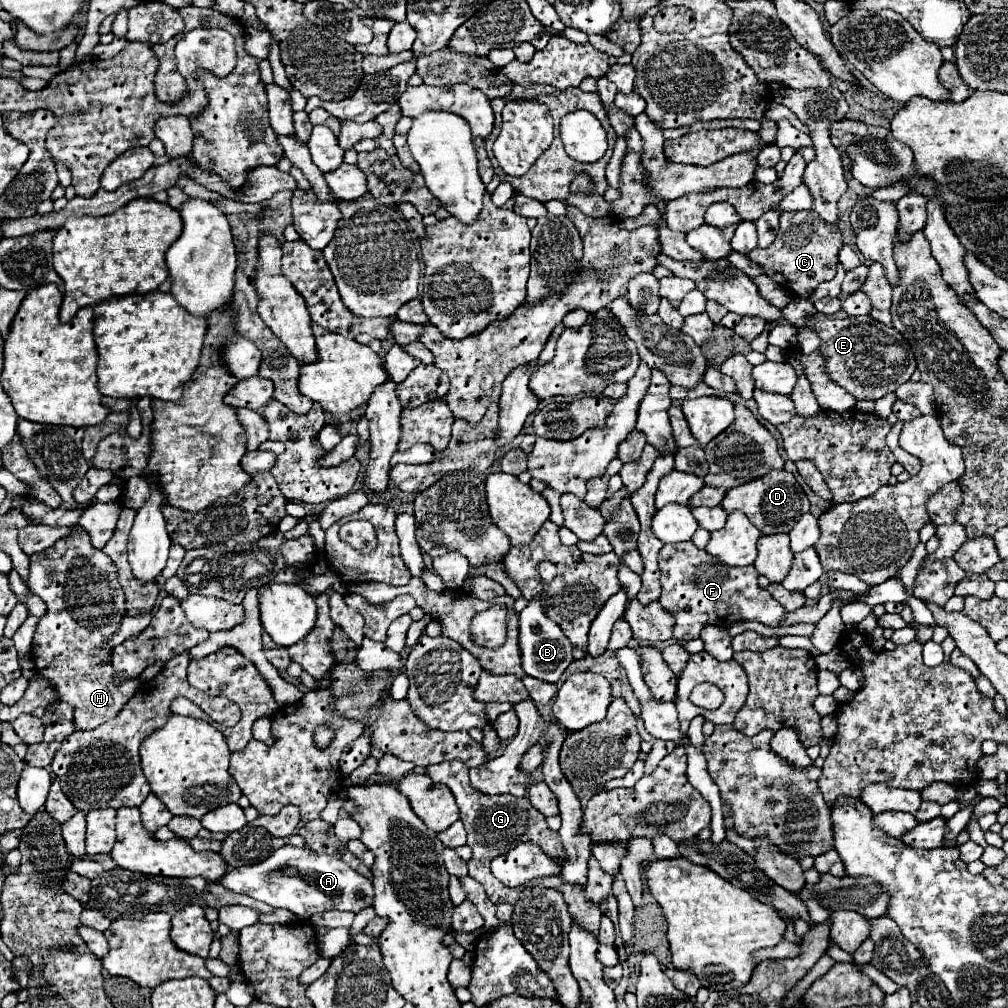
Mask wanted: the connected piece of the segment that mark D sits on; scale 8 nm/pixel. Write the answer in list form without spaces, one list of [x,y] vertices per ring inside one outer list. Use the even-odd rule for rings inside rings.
[[[771,470],[759,480],[751,480],[743,486],[731,488],[721,506],[725,512],[735,512],[741,510],[763,534],[779,534],[779,532],[789,532],[797,520],[809,512],[809,500],[807,494],[803,492],[801,484],[795,480],[793,474],[785,470]]]

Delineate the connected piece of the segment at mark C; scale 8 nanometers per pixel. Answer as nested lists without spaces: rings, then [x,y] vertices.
[[[783,212],[781,228],[777,232],[775,242],[769,248],[755,248],[745,256],[765,268],[767,276],[779,276],[785,288],[793,290],[793,294],[805,298],[817,284],[831,280],[835,276],[837,252],[843,246],[841,232],[837,228],[827,226],[815,212]]]

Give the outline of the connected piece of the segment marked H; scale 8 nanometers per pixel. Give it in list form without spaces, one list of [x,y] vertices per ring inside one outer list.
[[[85,530],[61,538],[55,546],[31,554],[27,584],[47,606],[65,606],[63,610],[47,610],[39,618],[33,636],[33,660],[39,676],[55,688],[61,702],[75,708],[75,728],[97,728],[115,718],[127,700],[137,692],[139,680],[115,680],[113,664],[109,662],[111,648],[103,644],[117,632],[125,608],[125,594],[117,582],[117,568],[111,558],[91,546]]]

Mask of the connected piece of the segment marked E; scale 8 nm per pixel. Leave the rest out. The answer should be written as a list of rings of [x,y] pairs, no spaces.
[[[815,312],[807,316],[805,328],[815,330],[821,338],[817,352],[825,358],[825,372],[829,378],[845,388],[855,400],[879,400],[885,394],[895,392],[915,372],[915,356],[905,338],[895,328],[883,326],[869,314],[841,320]]]

